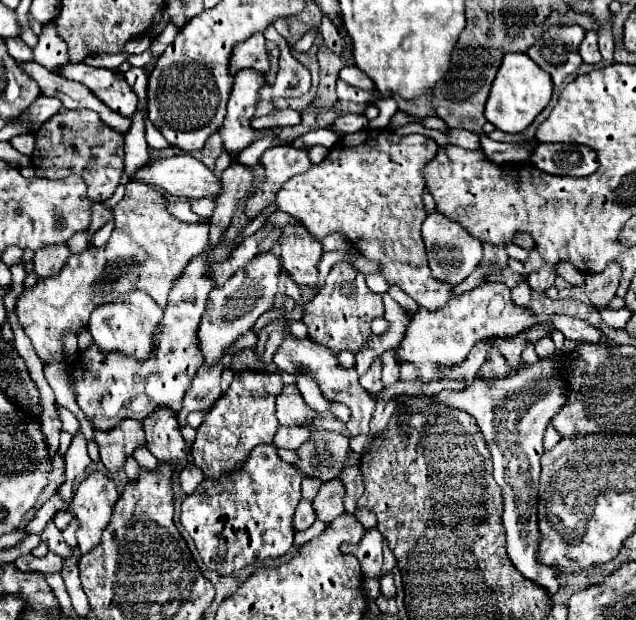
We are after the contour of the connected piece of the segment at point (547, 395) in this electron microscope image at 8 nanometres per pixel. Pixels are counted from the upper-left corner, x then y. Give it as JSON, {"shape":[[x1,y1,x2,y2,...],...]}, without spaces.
{"shape":[[540,359,534,365,520,367,514,375,494,381,474,379,474,383,462,391,442,391,437,395,407,397,407,404,415,409,426,407,432,402,446,403,448,407,458,407,470,413,480,431,484,433,486,445,494,461,494,479,502,489,504,513,502,525,506,529,506,549,512,565,530,581,542,583,548,595,558,591,556,569,538,561,540,529,538,529,538,477,540,477,540,457,542,437,550,425,552,415,564,405,564,381,558,375,560,363,554,359]]}

